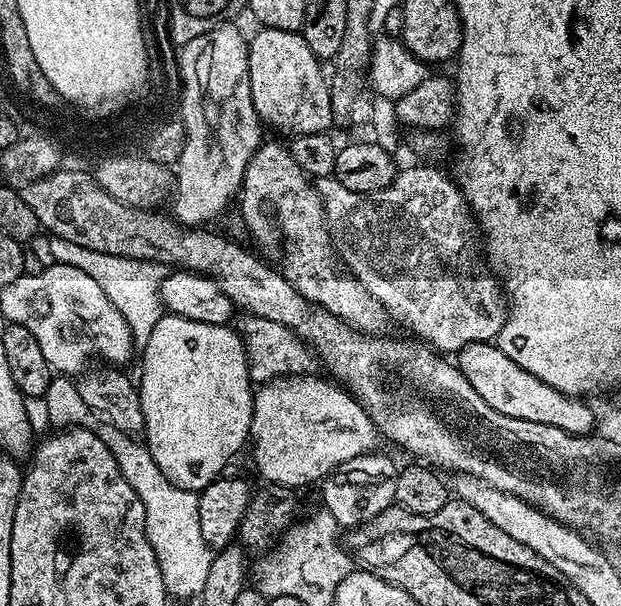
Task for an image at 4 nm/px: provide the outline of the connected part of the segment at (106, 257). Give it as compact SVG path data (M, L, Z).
M55 237L49 238L47 242L55 262L74 265L74 269L90 273L90 277L94 277L94 281L102 285L102 293L106 293L114 309L118 309L118 313L126 317L133 344L143 349L146 341L150 341L150 333L154 333L154 325L158 325L160 316L165 314L164 302L160 300L160 283L166 274L165 264L149 263L147 259L127 259L121 255L98 253L98 249L86 249L82 245L74 245L74 241Z

